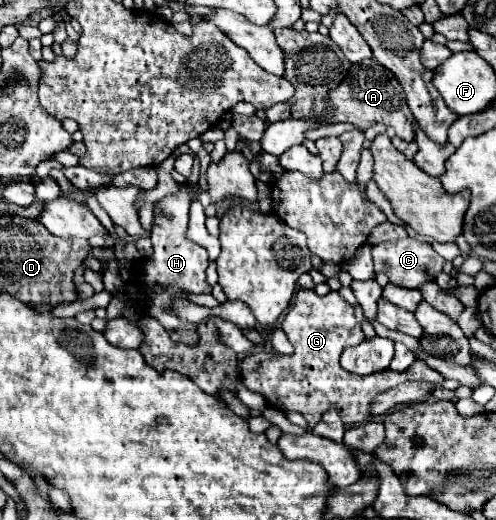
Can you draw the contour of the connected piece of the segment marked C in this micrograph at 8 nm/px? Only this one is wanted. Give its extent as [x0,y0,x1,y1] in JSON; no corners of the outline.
[371,238,445,288]

